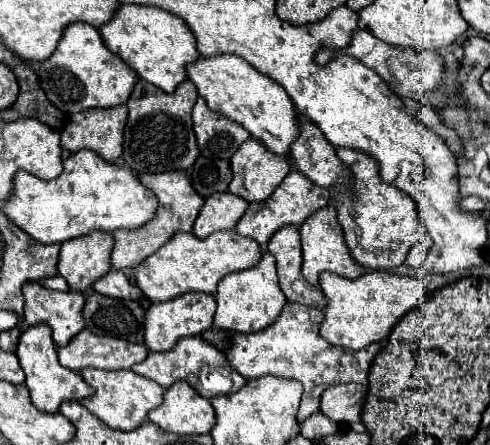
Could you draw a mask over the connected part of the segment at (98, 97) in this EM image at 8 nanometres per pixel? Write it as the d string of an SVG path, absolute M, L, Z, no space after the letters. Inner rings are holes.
M87 23L69 25L63 31L55 53L51 55L51 59L39 65L37 73L41 77L41 87L47 99L59 111L69 115L93 107L123 105L129 99L135 83L139 81L139 75L123 59L119 59L105 47L99 29Z

